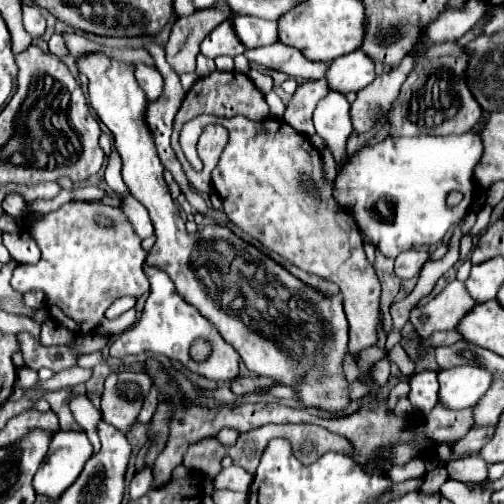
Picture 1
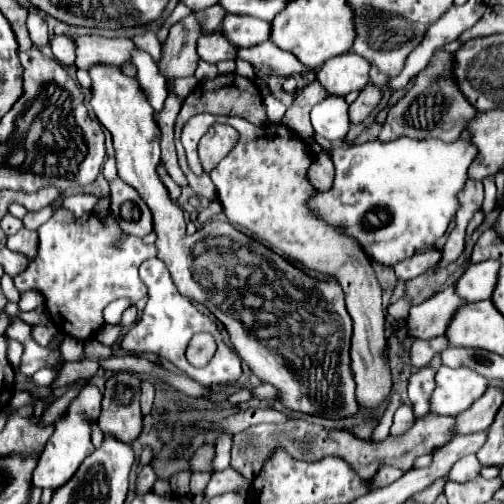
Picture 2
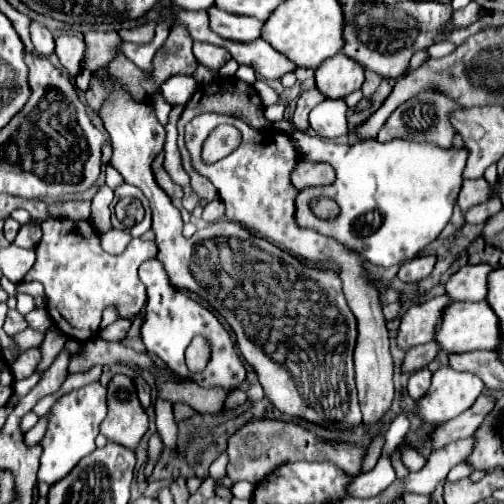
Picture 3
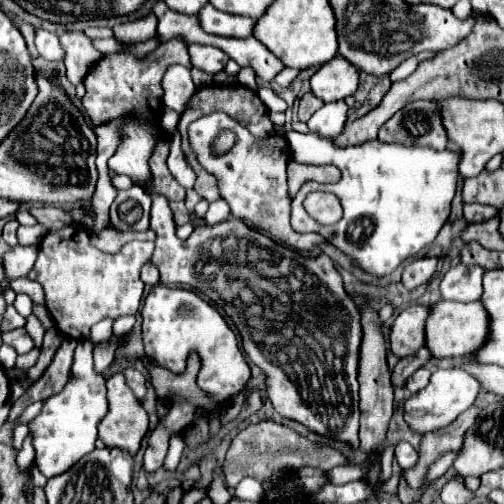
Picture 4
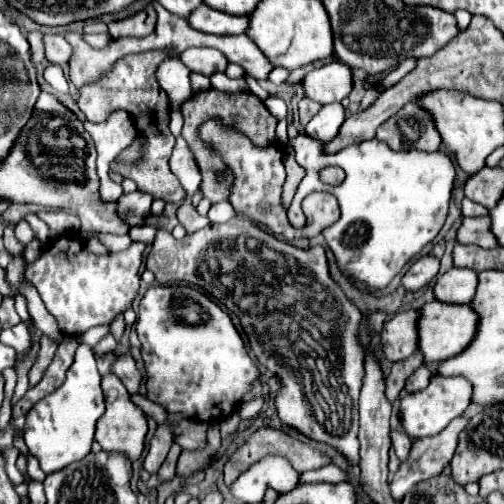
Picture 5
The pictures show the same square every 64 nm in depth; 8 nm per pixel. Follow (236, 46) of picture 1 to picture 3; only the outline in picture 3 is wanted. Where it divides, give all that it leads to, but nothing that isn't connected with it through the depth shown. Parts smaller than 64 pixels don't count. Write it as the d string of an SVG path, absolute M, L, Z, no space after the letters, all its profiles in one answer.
M194 42L194 52L196 52L196 60L210 70L218 70L224 62L232 58L226 48L208 42Z

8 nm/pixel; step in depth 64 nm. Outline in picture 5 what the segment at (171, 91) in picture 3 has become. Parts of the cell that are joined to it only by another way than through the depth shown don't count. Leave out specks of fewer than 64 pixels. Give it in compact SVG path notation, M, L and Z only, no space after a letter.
M166 60L166 64L160 64L156 76L172 100L174 110L178 110L192 96L190 70L180 60Z

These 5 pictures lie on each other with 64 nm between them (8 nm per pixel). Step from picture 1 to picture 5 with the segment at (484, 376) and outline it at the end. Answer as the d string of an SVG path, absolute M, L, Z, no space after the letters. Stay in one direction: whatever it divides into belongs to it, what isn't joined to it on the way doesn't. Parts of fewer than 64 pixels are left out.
M432 376L430 384L424 390L412 392L400 400L402 426L408 436L424 438L444 430L456 416L460 416L472 400L472 384L464 376Z

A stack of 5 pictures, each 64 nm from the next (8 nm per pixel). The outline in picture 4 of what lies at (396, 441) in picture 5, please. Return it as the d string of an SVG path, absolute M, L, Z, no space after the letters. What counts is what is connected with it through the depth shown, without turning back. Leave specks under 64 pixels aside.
M400 441L395 446L395 458L403 470L408 470L416 465L418 454L408 442Z

